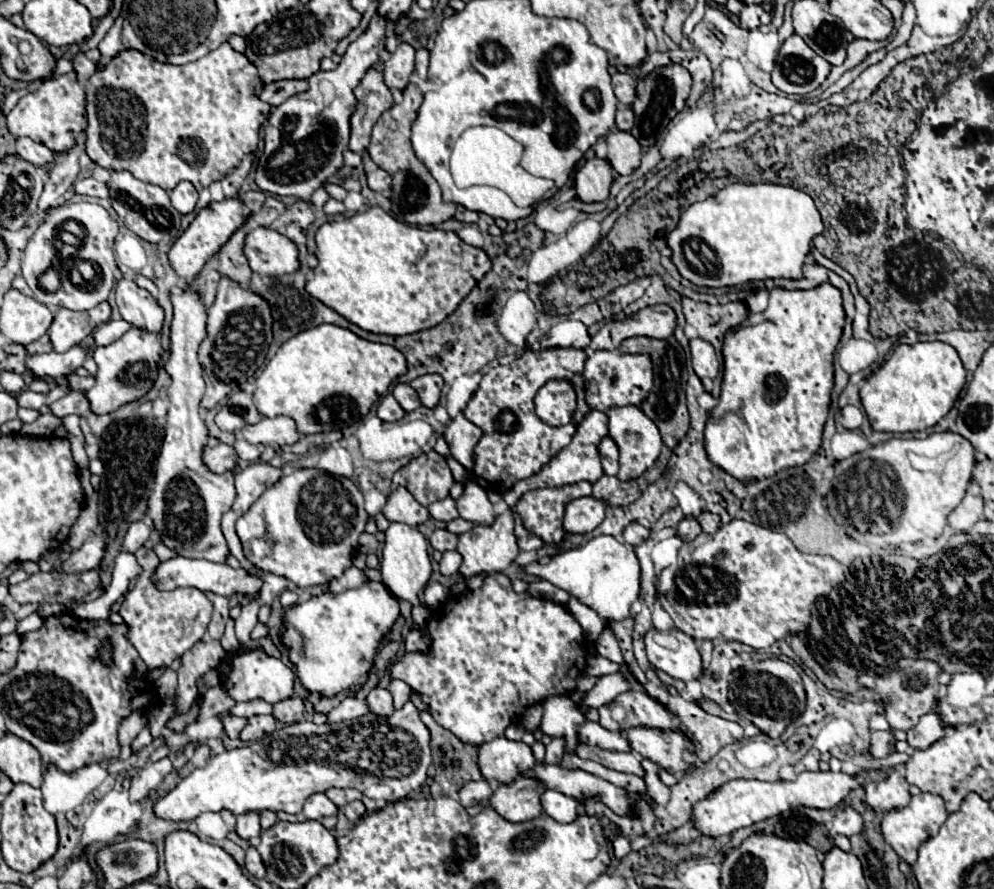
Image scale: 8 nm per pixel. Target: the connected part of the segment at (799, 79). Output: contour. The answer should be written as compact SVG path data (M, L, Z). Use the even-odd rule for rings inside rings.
M797 34L789 36L771 72L773 84L785 94L809 94L829 76L831 64L819 58Z

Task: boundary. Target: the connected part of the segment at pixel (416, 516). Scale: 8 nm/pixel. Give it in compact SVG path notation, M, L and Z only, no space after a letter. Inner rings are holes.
M399 486L383 506L383 516L389 522L403 522L415 528L429 518L429 512L425 506L415 502L415 498L411 498L411 494L403 490L403 486Z

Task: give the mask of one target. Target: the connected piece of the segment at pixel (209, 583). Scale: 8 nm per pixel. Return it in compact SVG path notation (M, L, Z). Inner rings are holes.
M183 556L161 562L157 572L153 574L153 580L155 580L159 590L175 590L177 586L179 588L181 586L191 586L191 588L199 588L203 592L213 592L213 594L227 596L227 598L231 598L233 594L253 598L253 596L257 596L261 592L261 586L263 586L261 576L247 574L247 570L243 570L243 568L231 568L227 564L207 562L207 560L199 560L199 558L183 558Z

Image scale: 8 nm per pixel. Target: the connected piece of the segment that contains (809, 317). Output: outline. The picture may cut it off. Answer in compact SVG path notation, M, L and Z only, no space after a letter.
M821 284L821 286L811 288L811 290L773 288L769 292L769 306L767 306L767 310L763 314L749 314L749 318L741 326L731 328L727 332L727 338L725 338L725 344L723 344L721 396L719 396L719 404L709 412L709 420L707 420L707 426L705 426L705 452L707 452L707 458L715 466L725 470L727 474L737 478L739 482L755 482L755 480L771 478L779 470L787 470L791 466L803 466L803 462L807 462L817 452L817 448L821 446L823 426L825 426L825 420L827 420L827 414L829 414L831 390L835 386L833 356L835 356L835 348L837 348L839 340L841 340L843 326L845 326L845 312L843 312L843 306L841 306L841 292L835 286L831 286L831 284Z

